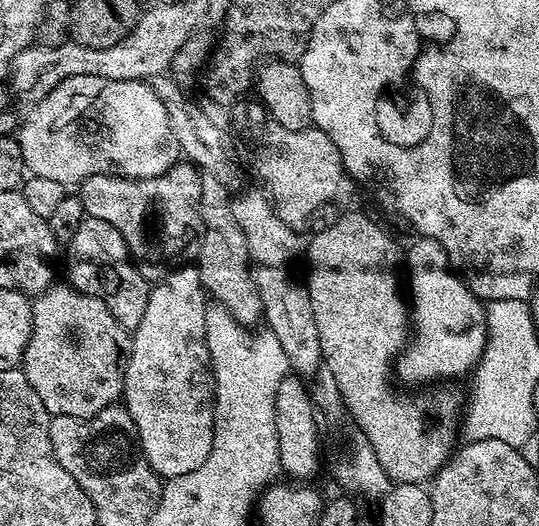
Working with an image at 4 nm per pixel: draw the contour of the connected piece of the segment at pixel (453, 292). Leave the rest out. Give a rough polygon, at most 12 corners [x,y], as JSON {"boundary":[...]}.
{"boundary":[[434,238],[408,248],[414,331],[394,372],[432,384],[473,371],[485,305]]}

